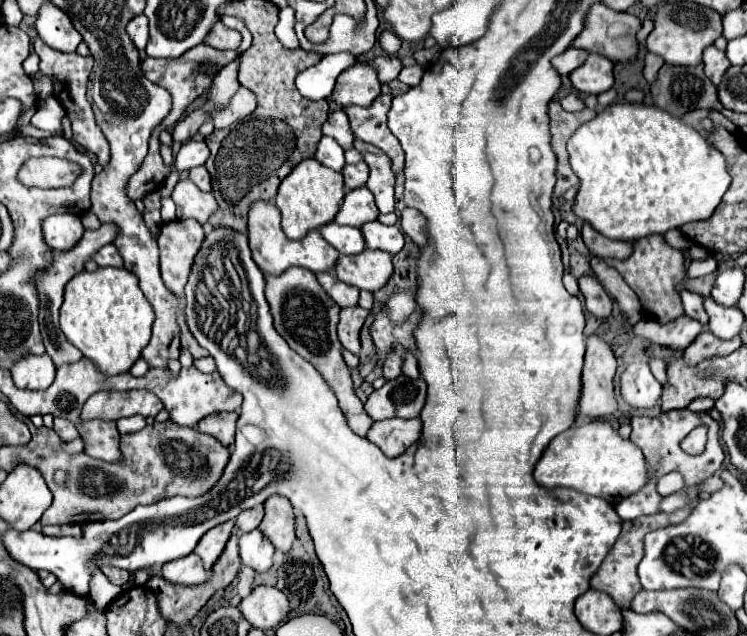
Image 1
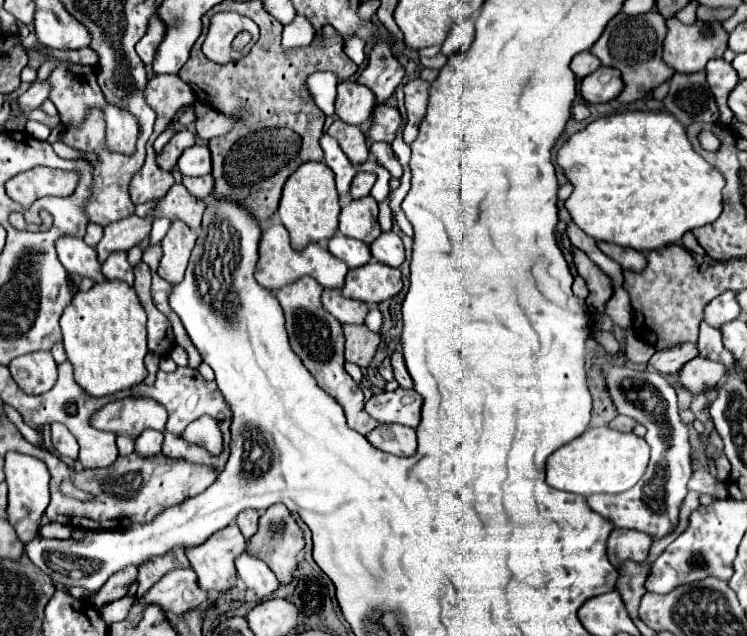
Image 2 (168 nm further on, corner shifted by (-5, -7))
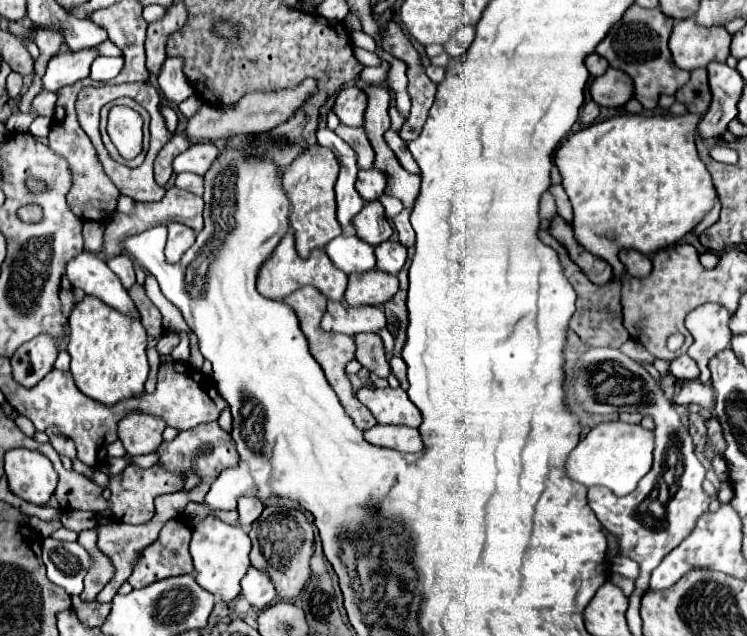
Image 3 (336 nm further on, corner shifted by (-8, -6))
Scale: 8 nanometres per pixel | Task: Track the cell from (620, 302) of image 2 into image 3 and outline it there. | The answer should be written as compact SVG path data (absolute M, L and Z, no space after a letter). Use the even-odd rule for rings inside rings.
M686 113L686 115L654 115L654 117L646 117L646 115L618 115L618 117L612 117L608 121L602 121L602 123L594 123L586 129L580 129L576 133L570 133L564 143L558 147L556 155L554 155L554 163L562 175L562 185L570 197L570 203L572 203L572 209L574 209L574 223L572 223L572 229L574 229L574 235L576 239L594 255L602 257L604 261L608 261L614 269L614 275L618 277L618 281L622 281L622 275L624 275L624 265L618 261L618 251L620 249L636 249L640 253L646 253L646 255L652 255L654 249L664 249L668 245L674 245L678 243L680 239L684 239L684 235L688 235L706 215L708 211L714 207L716 203L716 189L714 189L714 183L712 183L712 177L706 169L706 165L702 163L696 147L694 147L694 131L696 131L696 125L698 125L698 115L692 115L692 113Z

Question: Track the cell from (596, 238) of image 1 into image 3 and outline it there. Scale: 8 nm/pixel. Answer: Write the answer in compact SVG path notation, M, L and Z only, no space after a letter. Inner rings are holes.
M624 249L624 251L620 251L620 261L626 267L626 273L630 273L634 277L644 277L644 275L648 275L648 271L652 271L650 257L646 257L640 251Z

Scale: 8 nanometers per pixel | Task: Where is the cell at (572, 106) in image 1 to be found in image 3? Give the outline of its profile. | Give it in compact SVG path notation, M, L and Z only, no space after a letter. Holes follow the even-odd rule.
M588 101L588 103L582 107L582 111L580 111L580 121L582 121L584 125L590 125L590 123L598 117L598 113L600 113L598 105L596 105L594 101Z

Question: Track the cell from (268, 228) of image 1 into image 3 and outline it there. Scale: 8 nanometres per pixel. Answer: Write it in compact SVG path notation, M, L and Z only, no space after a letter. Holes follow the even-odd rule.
M288 231L280 239L280 243L272 251L272 255L262 263L262 267L258 271L258 291L268 299L284 299L286 295L290 295L292 291L296 291L304 285L312 285L312 287L320 289L332 301L342 301L344 291L348 287L348 275L344 275L344 271L340 271L328 259L324 249L312 249L308 259L300 259L294 249L294 235L292 235L292 231Z

